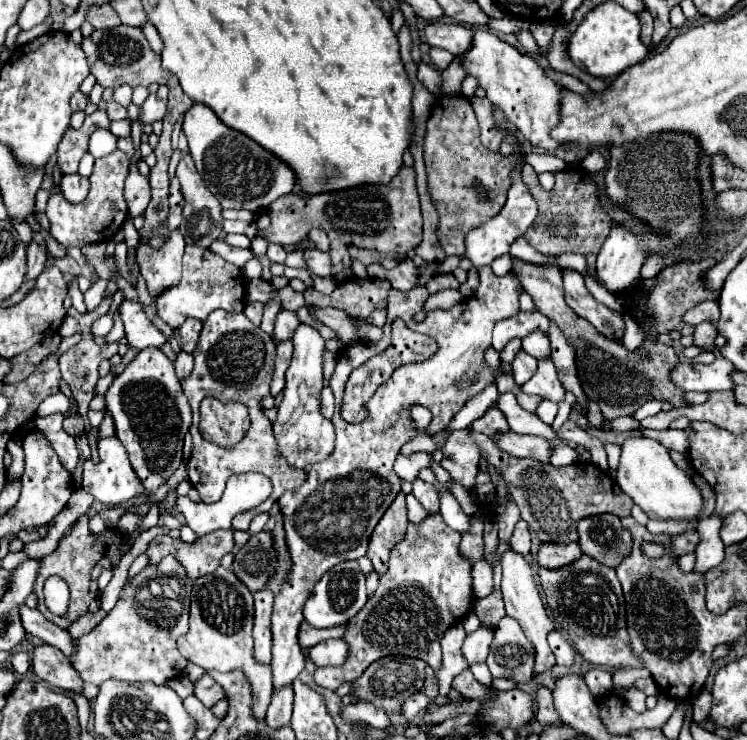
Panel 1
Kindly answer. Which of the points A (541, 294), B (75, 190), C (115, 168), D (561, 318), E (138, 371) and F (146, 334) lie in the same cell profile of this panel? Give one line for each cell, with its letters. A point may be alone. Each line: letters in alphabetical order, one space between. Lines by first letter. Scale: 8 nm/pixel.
A D
B
C
E
F

